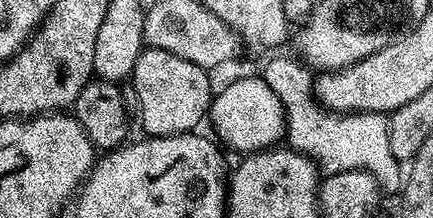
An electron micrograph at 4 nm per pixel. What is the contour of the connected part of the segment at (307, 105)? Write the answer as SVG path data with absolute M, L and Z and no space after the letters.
M272 59L262 71L263 81L286 107L285 138L289 148L305 154L327 176L340 170L363 170L376 179L383 194L399 194L404 185L404 174L400 171L401 162L389 150L389 118L381 113L338 114L323 110L313 97L314 75L310 67L292 59Z

